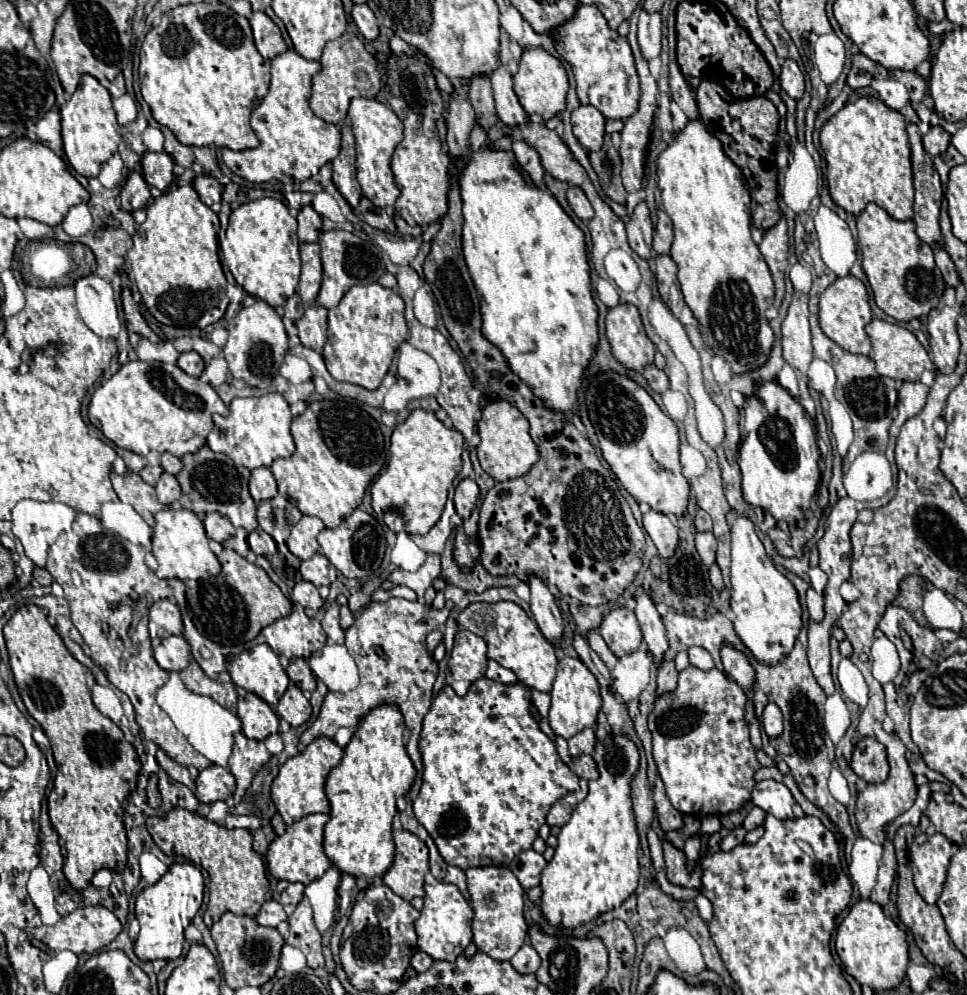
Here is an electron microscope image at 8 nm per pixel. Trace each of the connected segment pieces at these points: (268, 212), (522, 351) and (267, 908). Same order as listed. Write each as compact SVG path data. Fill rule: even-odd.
M264 197L234 209L226 229L226 243L222 249L226 265L246 293L272 307L284 305L286 299L294 295L300 279L300 243L296 237L296 217L288 213L282 201Z
M488 145L476 149L470 153L470 159L466 161L466 165L460 171L458 177L460 183L460 197L462 197L462 213L464 213L464 225L462 225L462 253L470 271L470 277L476 285L478 297L480 297L480 313L482 313L482 335L494 343L504 357L508 359L512 371L526 383L532 387L534 395L538 395L548 407L558 409L562 413L566 413L566 417L570 419L572 413L576 413L578 409L578 401L576 401L576 391L580 387L580 377L584 373L584 367L588 365L588 361L592 359L596 345L598 345L598 307L592 299L592 291L590 291L590 267L588 267L588 259L586 259L586 245L584 245L584 233L582 229L566 215L566 211L562 209L562 205L556 201L556 197L548 191L548 189L540 189L534 183L526 181L526 175L520 171L520 167L514 161L514 153L512 151L502 151L502 149L492 149Z
M266 901L260 909L260 913L256 915L256 921L264 927L278 927L278 923L286 921L286 911L280 903L276 901Z

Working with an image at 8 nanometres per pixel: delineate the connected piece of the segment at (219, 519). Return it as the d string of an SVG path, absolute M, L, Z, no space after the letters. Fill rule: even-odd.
M208 513L206 519L204 519L204 527L206 527L206 533L210 539L222 543L226 541L228 537L232 537L236 533L234 525L220 513Z

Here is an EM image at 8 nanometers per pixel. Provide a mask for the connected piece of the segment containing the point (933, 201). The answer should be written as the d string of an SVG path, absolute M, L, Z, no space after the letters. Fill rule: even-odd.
M908 123L908 137L912 149L912 171L914 171L914 191L916 191L916 201L914 201L916 233L926 243L942 241L940 225L938 225L942 183L936 169L932 167L930 155L922 147L922 135L916 123Z

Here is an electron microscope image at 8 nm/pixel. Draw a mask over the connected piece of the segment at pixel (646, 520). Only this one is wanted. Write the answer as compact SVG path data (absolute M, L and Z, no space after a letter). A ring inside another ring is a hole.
M650 509L648 513L642 515L642 525L644 525L646 533L650 535L650 539L654 541L654 545L658 547L658 553L666 559L672 557L676 551L676 545L678 545L676 523L668 515Z

